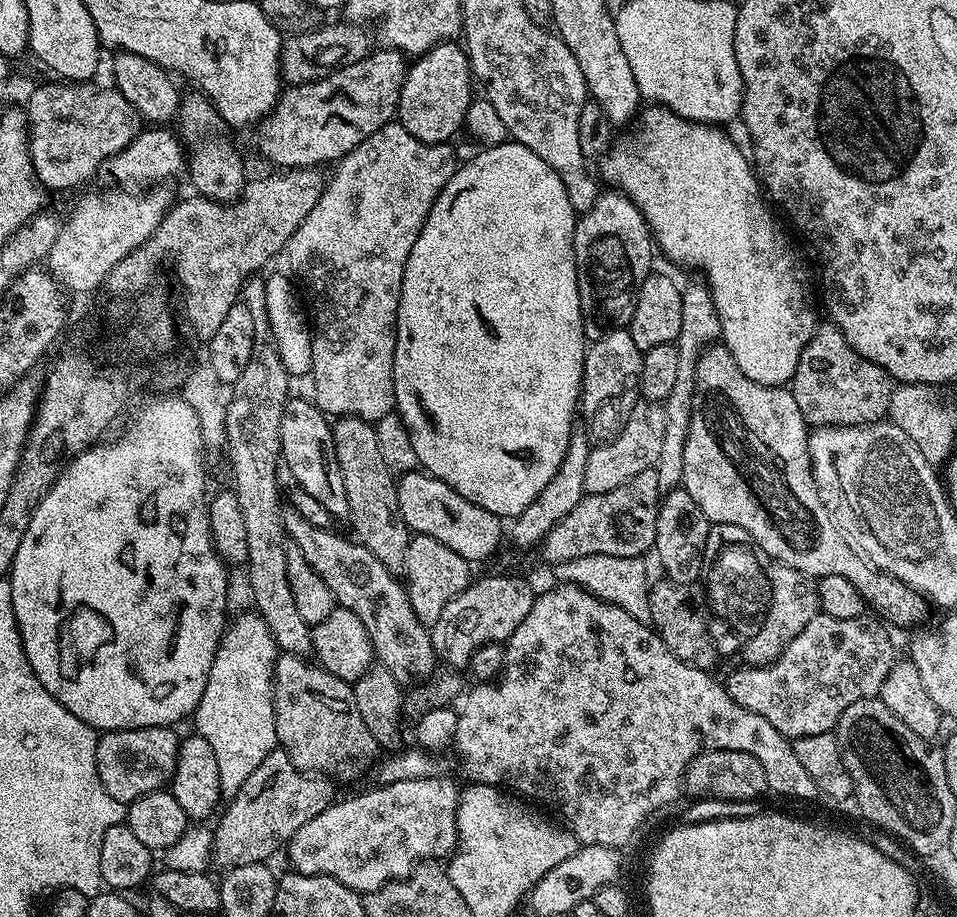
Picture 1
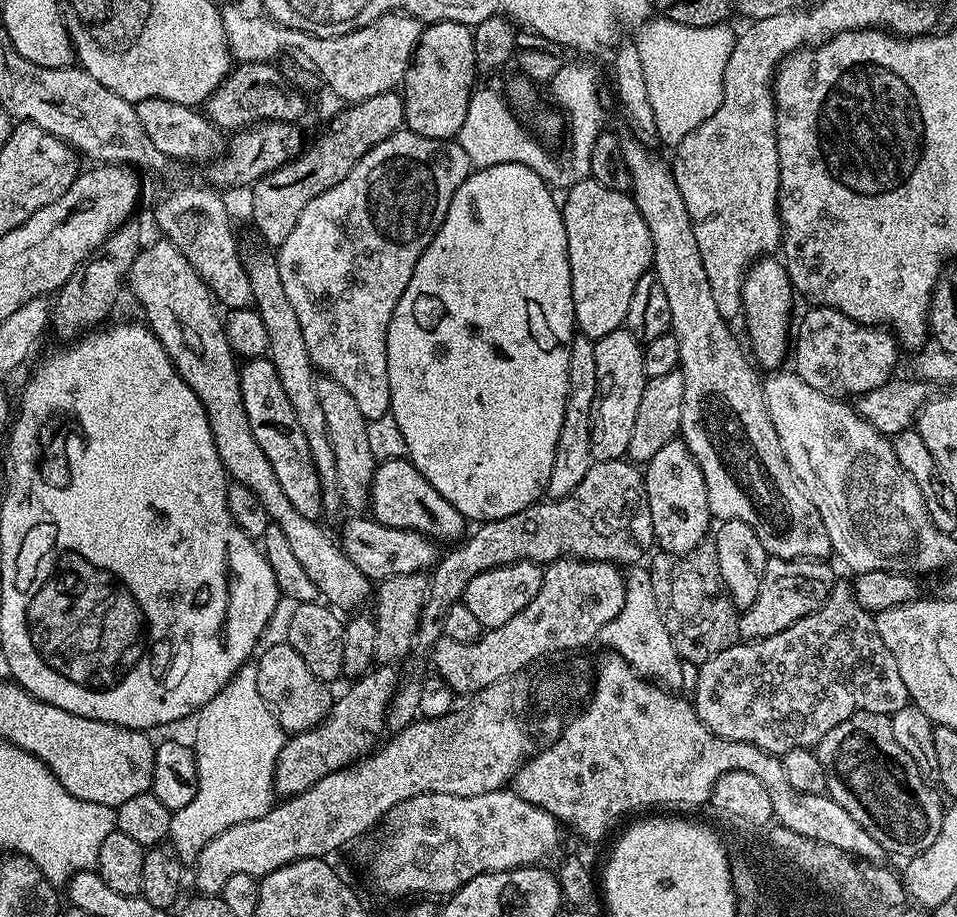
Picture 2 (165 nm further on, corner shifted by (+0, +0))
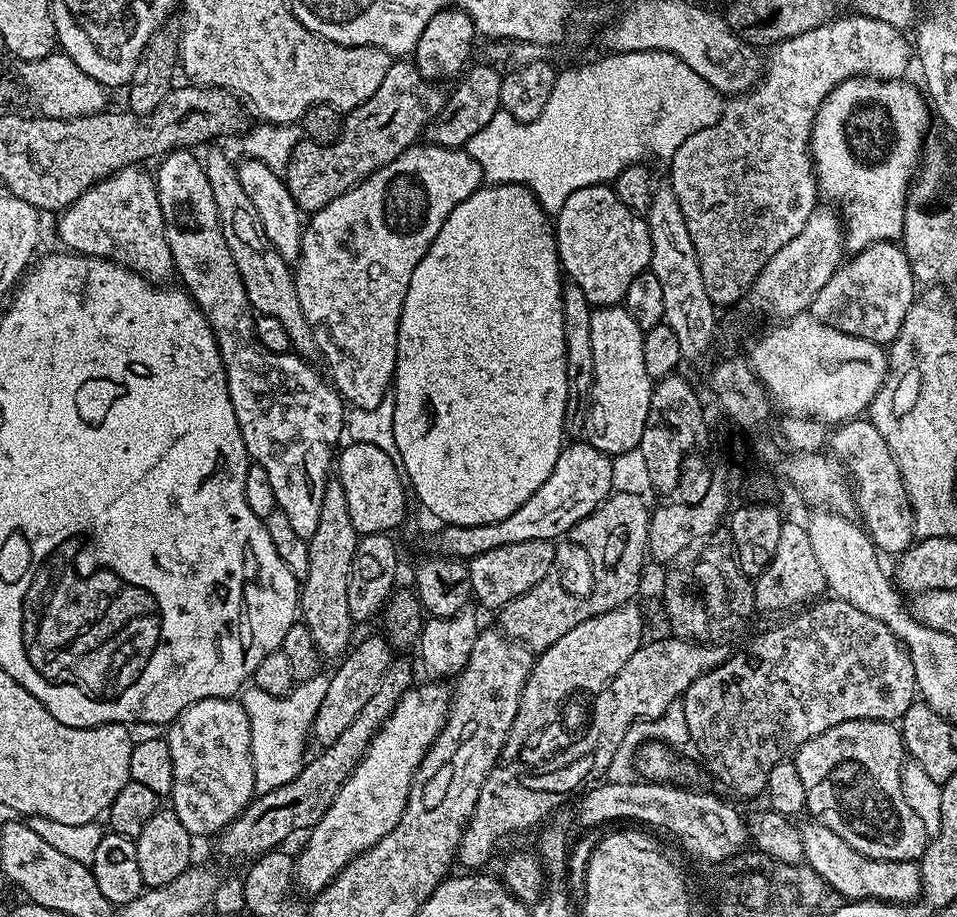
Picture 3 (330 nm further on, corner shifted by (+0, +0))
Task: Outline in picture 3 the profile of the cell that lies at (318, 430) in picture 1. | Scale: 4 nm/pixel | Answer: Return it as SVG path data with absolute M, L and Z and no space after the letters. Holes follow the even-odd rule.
M192 150L169 152L159 164L160 169L155 170L154 179L166 226L166 242L170 242L175 275L180 275L179 283L184 291L200 307L206 322L210 322L212 333L218 342L218 350L222 354L230 402L234 406L234 414L242 430L242 442L246 442L249 457L258 466L262 466L262 470L266 470L274 489L276 506L282 510L282 514L286 514L290 526L298 533L298 538L309 541L314 529L318 527L322 494L330 479L328 471L331 468L333 471L334 468L334 449L341 443L342 433L346 428L345 401L325 377L324 381L312 369L313 365L303 356L295 355L291 351L271 352L266 350L266 346L262 346L262 342L258 342L254 309L250 298L246 298L242 274L238 274L238 266L234 266L234 254L230 254L230 246L226 246L226 238L220 229L218 206L214 202L214 190L210 190L210 182L197 153Z

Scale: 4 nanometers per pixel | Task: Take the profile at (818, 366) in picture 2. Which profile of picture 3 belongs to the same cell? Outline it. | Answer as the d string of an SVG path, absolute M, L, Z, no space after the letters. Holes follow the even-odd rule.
M883 240L866 246L841 263L836 273L830 278L830 282L826 282L822 290L818 290L810 315L818 322L834 326L834 330L842 330L851 336L866 338L875 344L888 346L894 338L898 338L898 330L902 330L902 322L906 322L906 314L910 314L910 306L917 299L918 285L912 273L912 264L908 261L908 255L899 243Z

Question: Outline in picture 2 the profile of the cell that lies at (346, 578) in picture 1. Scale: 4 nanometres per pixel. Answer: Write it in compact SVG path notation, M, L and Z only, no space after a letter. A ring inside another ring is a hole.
M157 238L149 248L148 245L141 247L138 258L134 258L134 266L130 266L128 271L126 288L140 303L145 316L143 319L162 342L178 374L198 394L210 422L214 444L218 446L218 454L229 477L235 483L254 490L258 498L262 498L269 521L276 524L282 534L286 534L298 562L302 562L306 574L310 574L314 586L318 586L320 596L333 609L363 609L364 603L367 600L369 603L373 595L373 581L362 574L354 562L350 562L333 533L331 536L326 529L319 528L321 525L317 521L307 520L298 514L298 510L294 510L290 498L286 498L282 486L278 486L270 458L266 458L262 446L258 446L258 438L254 438L254 430L250 430L250 418L246 418L246 406L242 402L240 389L241 365L224 333L221 313L216 313L217 301L204 284L204 279L196 273L196 268L190 266L178 246Z

